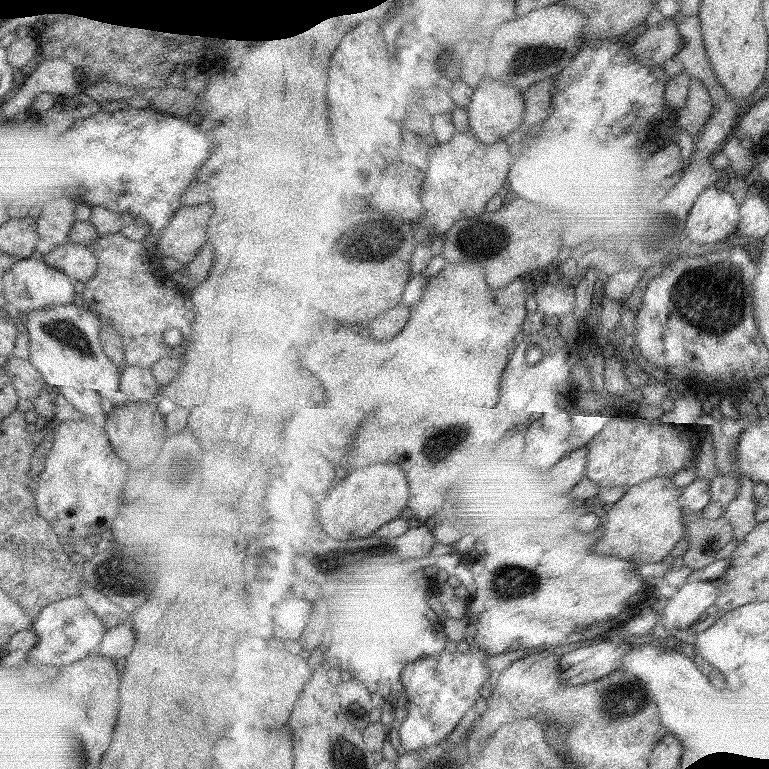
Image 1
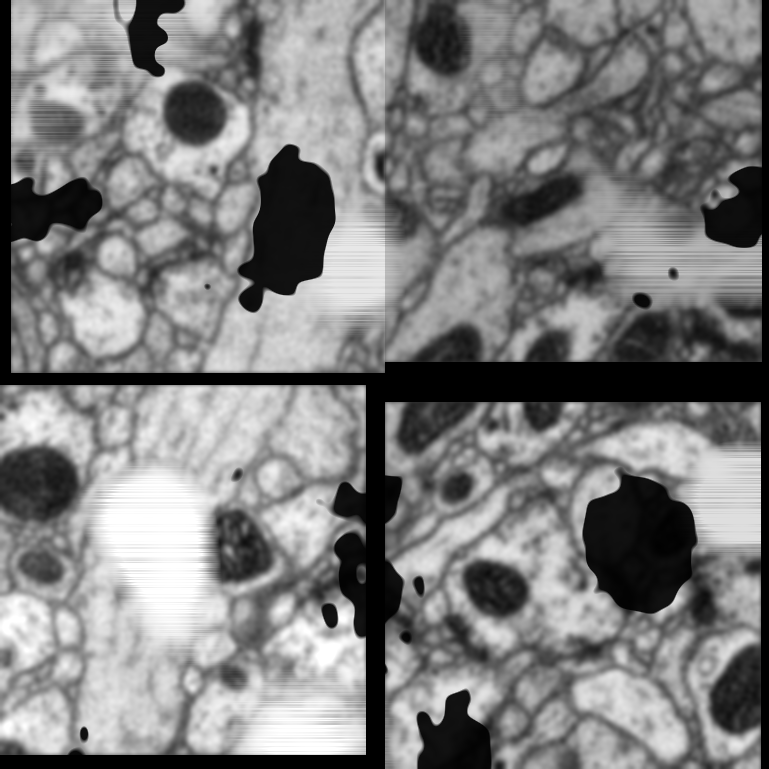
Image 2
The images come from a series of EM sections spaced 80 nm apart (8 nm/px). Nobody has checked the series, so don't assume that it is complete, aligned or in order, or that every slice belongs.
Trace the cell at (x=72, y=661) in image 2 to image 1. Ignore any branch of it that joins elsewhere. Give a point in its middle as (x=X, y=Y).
(x=121, y=640)

